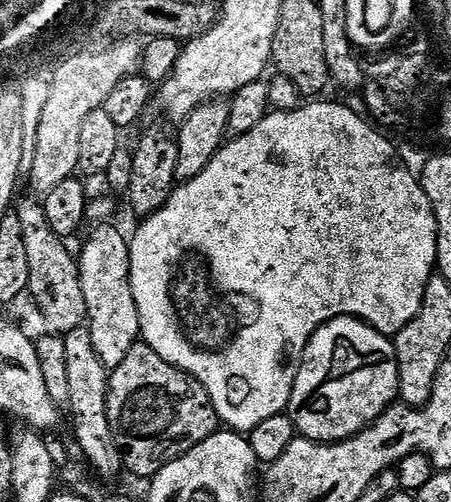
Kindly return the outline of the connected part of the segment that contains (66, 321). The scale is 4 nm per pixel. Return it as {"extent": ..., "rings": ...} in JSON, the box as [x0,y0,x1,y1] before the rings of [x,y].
{"extent":[22,201,87,335],"rings":[[[35,201],[29,202],[22,212],[23,236],[28,250],[30,285],[28,292],[37,301],[37,305],[46,322],[44,330],[50,334],[66,335],[84,324],[87,311],[87,298],[84,295],[83,282],[79,277],[79,264],[72,255],[64,236],[52,227],[46,206]]]}

